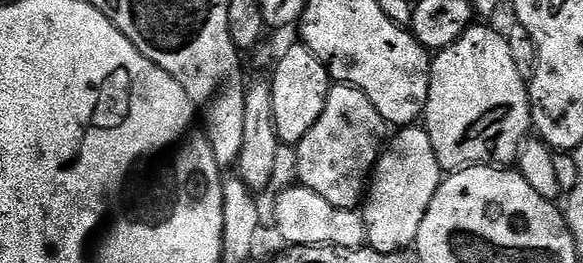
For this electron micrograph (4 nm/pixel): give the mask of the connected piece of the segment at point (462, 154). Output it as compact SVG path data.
M488 24L470 25L458 41L440 50L429 66L429 94L423 128L431 139L431 147L435 147L435 159L445 171L471 165L512 166L521 142L531 133L533 112L529 110L529 86L526 78L519 75L519 67L515 67L509 38L504 32L496 33L485 25Z

